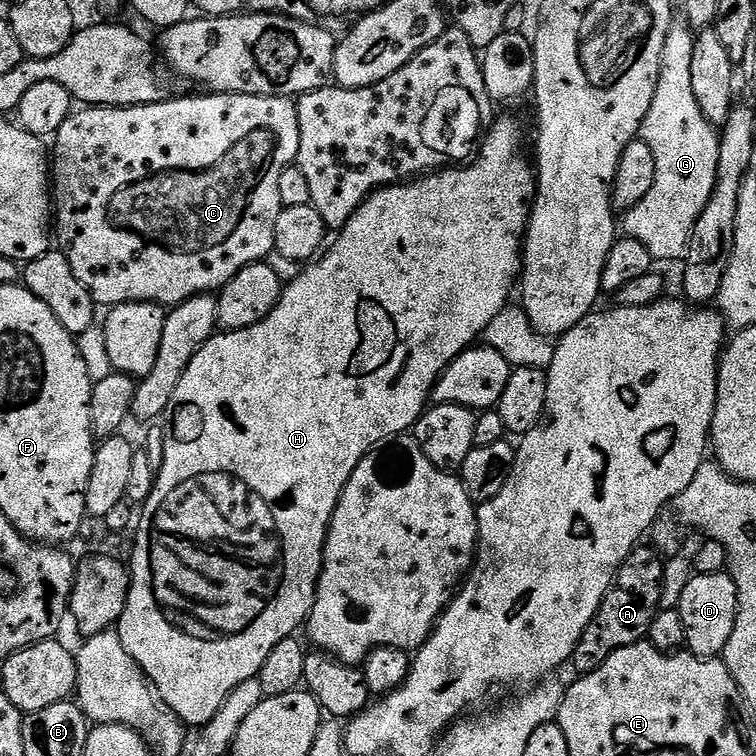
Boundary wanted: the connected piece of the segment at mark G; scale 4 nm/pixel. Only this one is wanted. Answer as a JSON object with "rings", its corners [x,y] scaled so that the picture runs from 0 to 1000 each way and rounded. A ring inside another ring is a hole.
{"rings":[[[892,29],[881,45],[881,61],[876,66],[876,87],[870,114],[865,119],[865,135],[847,168],[845,184],[865,198],[868,210],[868,246],[823,286],[823,302],[829,316],[849,320],[860,331],[864,345],[901,345],[910,332],[911,315],[923,284],[943,257],[948,238],[951,176],[933,156],[918,127],[913,110],[913,82],[918,78],[921,49],[909,30]]]}

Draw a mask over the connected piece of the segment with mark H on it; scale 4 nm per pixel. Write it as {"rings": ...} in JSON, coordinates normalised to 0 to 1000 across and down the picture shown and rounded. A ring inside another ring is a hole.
{"rings":[[[667,153],[652,157],[643,179],[639,181],[638,189],[632,197],[632,205],[618,220],[599,220],[586,225],[565,229],[554,235],[546,237],[544,241],[530,241],[528,243],[517,243],[513,249],[501,249],[493,254],[485,265],[479,267],[479,272],[474,272],[474,278],[458,294],[458,299],[448,303],[444,319],[419,343],[417,347],[409,348],[406,353],[398,358],[394,368],[389,368],[389,373],[374,377],[368,399],[362,405],[362,410],[357,410],[357,415],[352,421],[347,421],[347,426],[341,426],[329,434],[320,437],[300,437],[287,438],[279,447],[270,454],[262,463],[262,468],[257,468],[257,474],[251,479],[251,484],[246,484],[246,495],[241,495],[241,505],[235,505],[235,512],[230,515],[230,526],[225,526],[225,537],[217,544],[214,552],[214,565],[217,569],[217,604],[214,606],[214,622],[206,626],[206,647],[198,653],[198,659],[188,669],[187,680],[183,683],[183,697],[179,700],[179,720],[175,728],[175,738],[172,742],[172,763],[173,772],[169,778],[169,795],[165,798],[165,807],[159,815],[156,824],[156,840],[161,854],[167,854],[167,865],[172,865],[172,870],[177,870],[177,876],[185,885],[190,888],[196,896],[196,903],[201,906],[208,921],[224,937],[230,946],[245,960],[269,960],[278,955],[278,950],[283,950],[283,944],[288,944],[288,939],[294,939],[294,929],[299,929],[299,923],[310,913],[315,913],[315,907],[320,907],[320,902],[327,899],[337,899],[343,896],[347,886],[347,876],[352,876],[352,870],[357,870],[357,860],[362,860],[362,854],[368,854],[368,849],[373,849],[381,841],[392,841],[393,837],[403,829],[407,813],[413,810],[413,803],[418,795],[418,771],[423,767],[423,755],[429,747],[429,718],[434,710],[434,697],[439,689],[439,681],[444,673],[444,667],[450,663],[451,653],[455,652],[458,638],[463,632],[463,627],[468,627],[468,622],[474,616],[474,611],[479,611],[479,606],[488,595],[497,591],[500,587],[508,586],[509,582],[516,582],[526,577],[536,575],[541,569],[549,567],[550,560],[554,558],[556,550],[567,538],[571,529],[571,517],[579,505],[579,500],[595,484],[595,479],[601,479],[601,474],[606,474],[616,464],[618,460],[626,459],[639,446],[640,438],[648,431],[648,426],[653,426],[653,421],[659,421],[659,415],[664,415],[664,410],[673,406],[672,397],[680,392],[680,382],[684,380],[688,361],[690,358],[690,335],[693,332],[693,315],[698,306],[698,292],[704,278],[704,266],[709,262],[709,245],[712,242],[710,229],[706,226],[705,218],[693,208],[693,201],[688,194],[693,190],[693,180],[688,176],[688,164],[683,159],[676,159],[675,155]],[[233,730],[238,730],[238,735],[243,735],[243,741],[249,741],[249,746],[254,746],[254,751],[265,751],[265,757],[270,757],[270,762],[280,762],[280,767],[286,767],[286,772],[296,772],[296,778],[302,778],[302,788],[233,788]]]}

